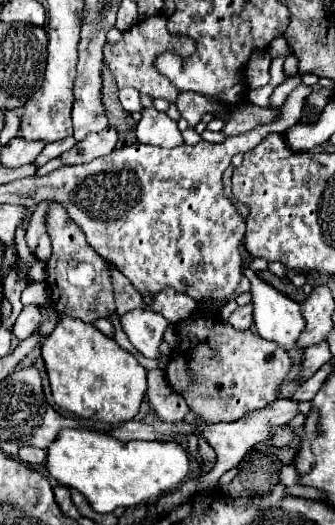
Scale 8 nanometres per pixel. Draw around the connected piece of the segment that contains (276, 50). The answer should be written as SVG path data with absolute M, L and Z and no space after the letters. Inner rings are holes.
M284 36L276 38L276 40L270 44L268 50L270 50L270 56L272 56L272 58L276 58L276 56L288 56L288 54L290 54L290 46L288 46L288 42L286 42Z

